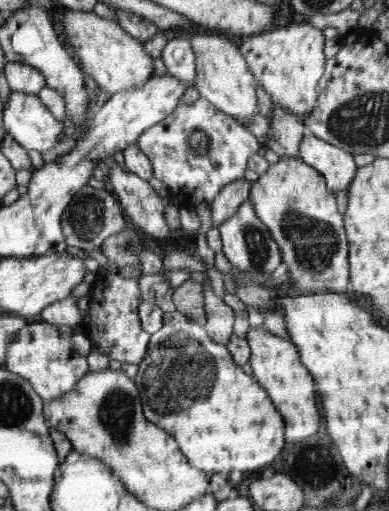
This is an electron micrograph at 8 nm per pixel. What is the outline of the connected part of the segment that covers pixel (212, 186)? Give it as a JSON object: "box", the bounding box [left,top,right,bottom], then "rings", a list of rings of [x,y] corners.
{"box":[138,97,261,210],"rings":[[[201,97],[192,104],[180,102],[161,122],[144,130],[138,147],[151,161],[153,176],[168,186],[179,205],[200,210],[230,182],[244,178],[248,160],[261,144],[242,122]]]}

